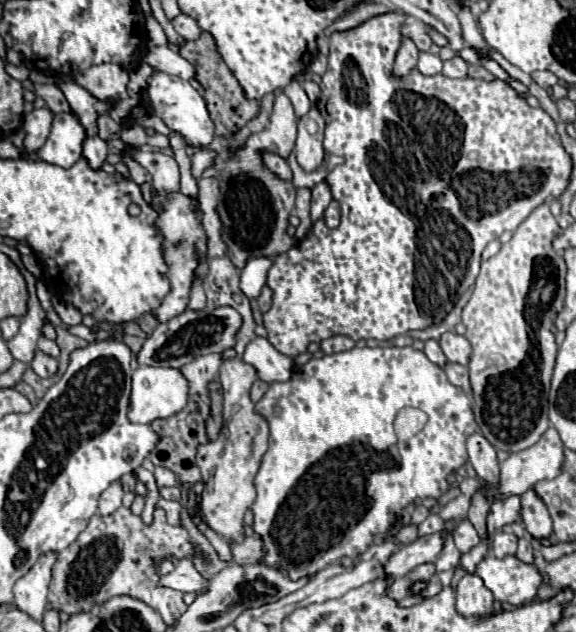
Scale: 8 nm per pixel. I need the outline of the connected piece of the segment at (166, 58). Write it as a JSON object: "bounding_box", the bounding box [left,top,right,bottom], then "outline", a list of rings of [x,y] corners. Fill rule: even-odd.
{"bounding_box":[143,45,195,79],"outline":[[[169,45],[148,48],[143,56],[143,62],[149,63],[155,71],[165,71],[181,79],[195,77],[195,67],[191,67],[191,63],[187,63],[179,53],[171,51]]]}

